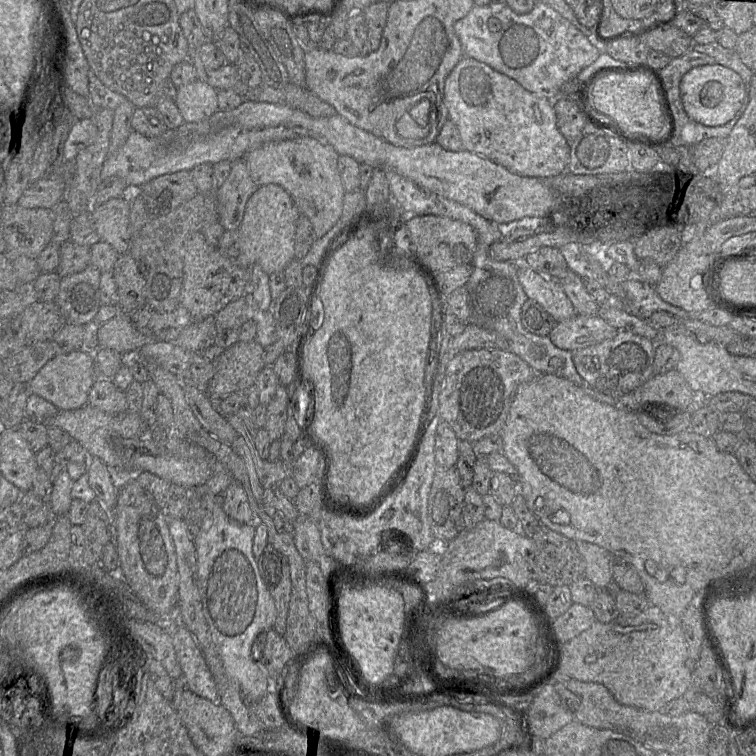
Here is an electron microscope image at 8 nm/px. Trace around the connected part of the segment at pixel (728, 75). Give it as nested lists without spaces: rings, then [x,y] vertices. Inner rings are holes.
[[[720,64],[700,65],[688,71],[680,83],[683,108],[693,121],[718,127],[731,121],[744,105],[746,85],[738,73]]]

